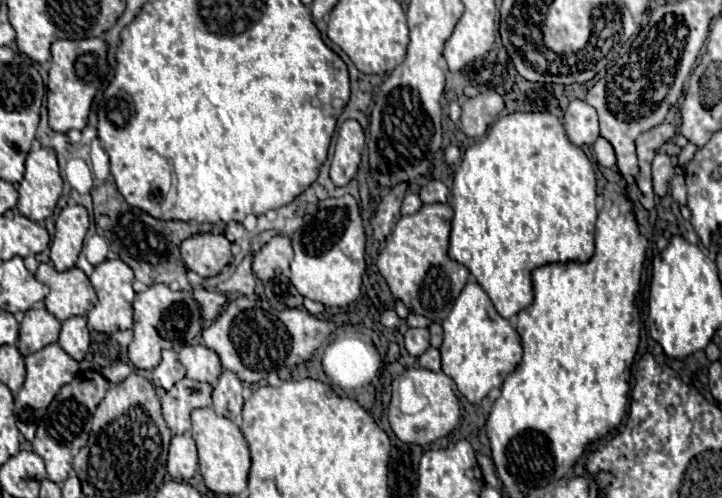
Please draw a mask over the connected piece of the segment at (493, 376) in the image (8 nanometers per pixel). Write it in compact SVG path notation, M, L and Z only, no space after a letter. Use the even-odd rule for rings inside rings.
M468 282L458 296L450 316L442 322L444 326L444 342L440 346L442 354L442 372L448 374L458 392L470 402L480 404L492 388L500 388L502 382L518 364L522 362L522 346L518 332L504 320L488 294L476 284Z

